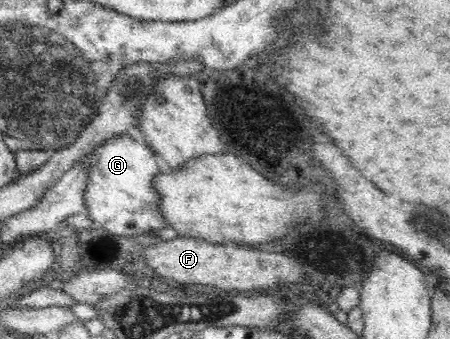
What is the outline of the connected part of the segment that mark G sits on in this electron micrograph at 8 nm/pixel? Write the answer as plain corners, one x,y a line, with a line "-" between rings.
119,135
91,151
80,161
89,168
85,189
85,207
88,217
98,230
117,237
150,235
167,229
169,222
159,210
159,194
153,179
159,175
155,152
147,143
139,143
130,136

